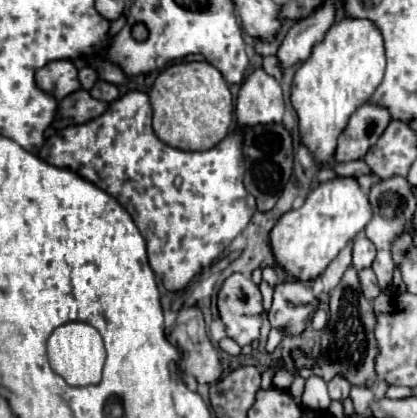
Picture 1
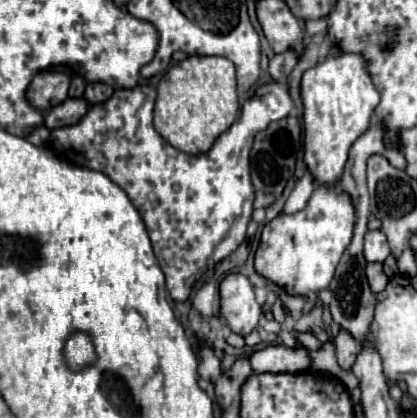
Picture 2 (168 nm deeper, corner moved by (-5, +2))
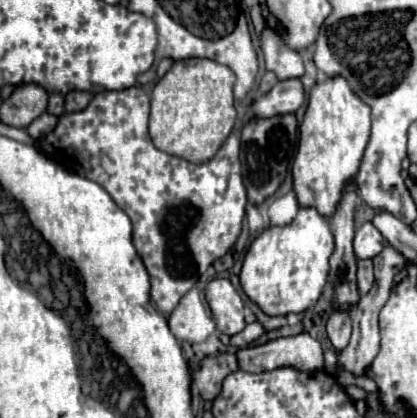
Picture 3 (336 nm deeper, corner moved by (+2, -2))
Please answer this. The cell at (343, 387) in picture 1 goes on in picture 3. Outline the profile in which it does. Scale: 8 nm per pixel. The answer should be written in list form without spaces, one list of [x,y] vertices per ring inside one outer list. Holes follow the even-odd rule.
[[[334,310],[332,316],[328,318],[328,324],[326,324],[328,338],[338,350],[344,350],[350,340],[350,316],[352,316],[352,310]]]

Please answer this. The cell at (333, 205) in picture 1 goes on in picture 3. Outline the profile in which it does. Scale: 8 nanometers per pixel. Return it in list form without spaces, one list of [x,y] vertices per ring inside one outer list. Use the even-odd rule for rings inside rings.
[[[300,208],[298,216],[286,226],[266,228],[250,246],[240,284],[244,294],[258,304],[268,316],[284,316],[290,312],[304,312],[314,306],[326,286],[328,258],[334,252],[334,236],[328,218],[320,216],[316,208]]]

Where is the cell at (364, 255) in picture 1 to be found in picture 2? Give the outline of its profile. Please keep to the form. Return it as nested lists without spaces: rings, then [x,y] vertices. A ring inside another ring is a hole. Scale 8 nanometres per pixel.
[[[381,230],[365,234],[365,260],[367,262],[385,262],[389,256],[389,244]]]

